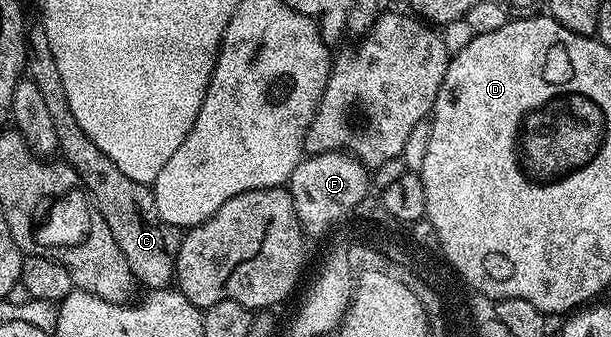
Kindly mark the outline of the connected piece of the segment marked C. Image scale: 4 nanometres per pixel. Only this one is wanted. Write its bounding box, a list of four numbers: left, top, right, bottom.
[25,25,181,290]

